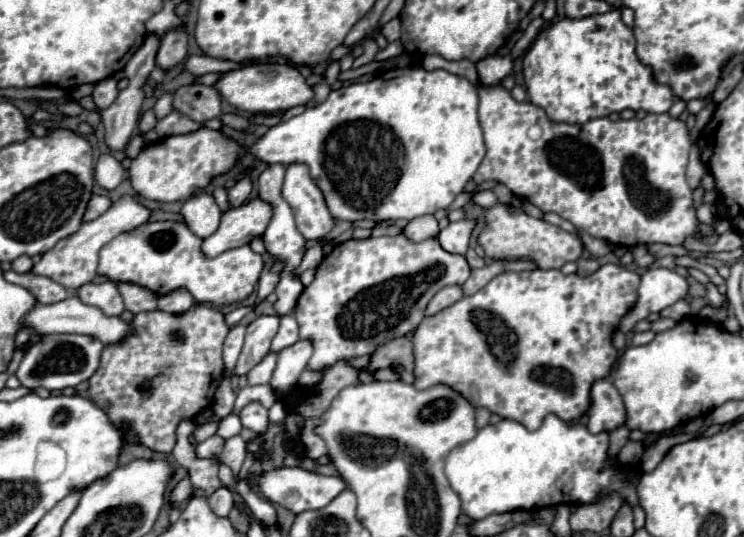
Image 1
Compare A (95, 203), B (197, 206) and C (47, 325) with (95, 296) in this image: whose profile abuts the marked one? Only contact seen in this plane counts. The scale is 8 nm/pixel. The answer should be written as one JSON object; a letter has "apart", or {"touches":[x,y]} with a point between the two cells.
{"A":"apart","B":"apart","C":{"touches":[96,306]}}

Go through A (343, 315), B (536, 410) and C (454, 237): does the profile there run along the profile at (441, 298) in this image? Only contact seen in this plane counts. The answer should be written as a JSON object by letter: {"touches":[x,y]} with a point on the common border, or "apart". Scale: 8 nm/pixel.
{"A":{"touches":[437,292]},"B":{"touches":[445,308]},"C":"apart"}

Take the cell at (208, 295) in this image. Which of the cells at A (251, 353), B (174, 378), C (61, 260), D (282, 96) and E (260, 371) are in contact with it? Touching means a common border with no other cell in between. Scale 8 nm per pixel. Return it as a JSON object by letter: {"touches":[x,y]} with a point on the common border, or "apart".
{"A":"apart","B":{"touches":[208,304]},"C":{"touches":[111,240]},"D":"apart","E":"apart"}

